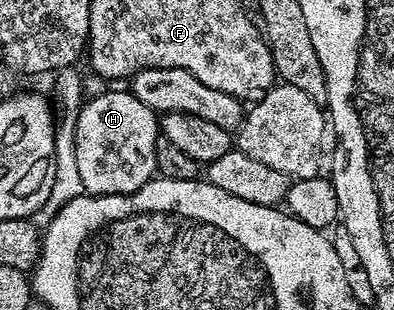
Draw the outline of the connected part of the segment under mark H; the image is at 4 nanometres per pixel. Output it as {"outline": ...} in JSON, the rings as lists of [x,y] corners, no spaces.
{"outline":[[[129,90],[106,91],[95,99],[87,98],[74,130],[76,162],[84,192],[91,195],[131,195],[157,172],[155,146],[160,134],[159,116]]]}

